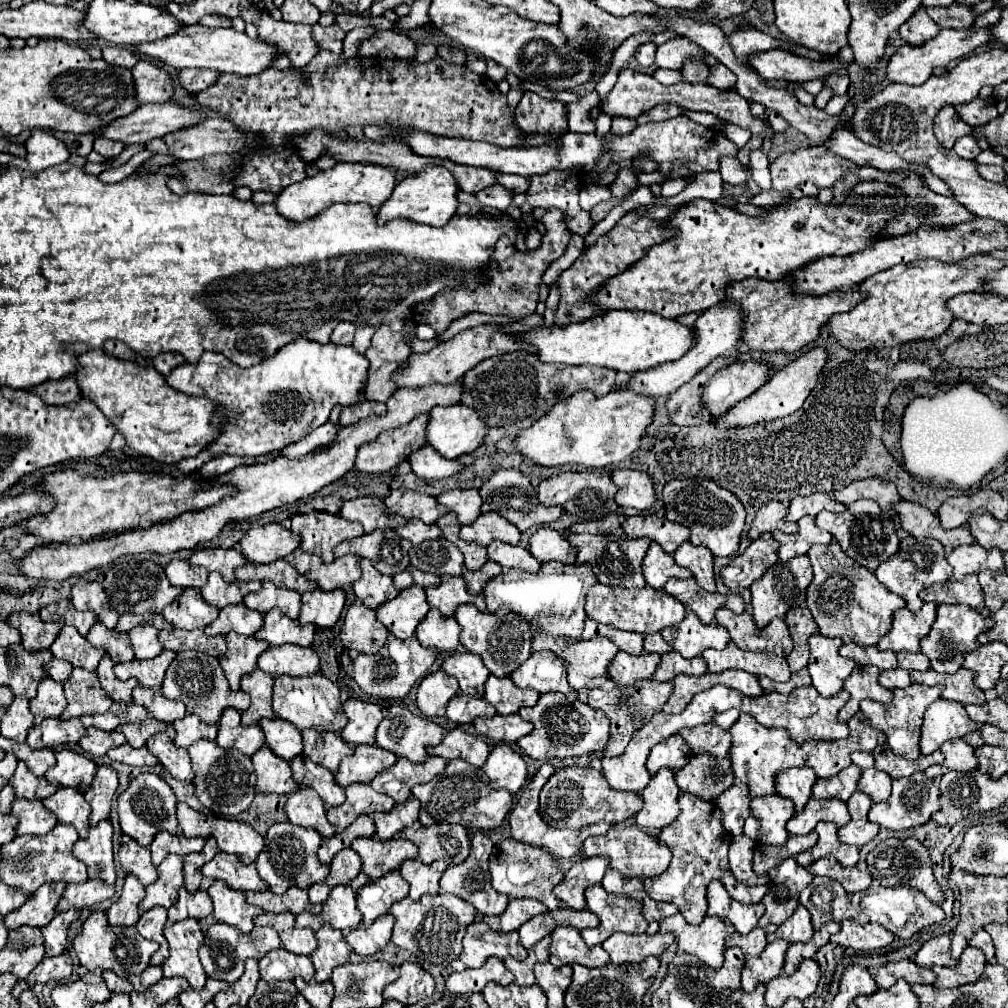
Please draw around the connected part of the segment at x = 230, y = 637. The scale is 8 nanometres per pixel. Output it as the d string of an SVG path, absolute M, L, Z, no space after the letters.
M229 632L225 638L227 652L219 658L219 662L225 672L225 678L229 680L231 690L239 690L241 678L257 668L257 658L269 648L269 644L253 636L241 636L237 632Z

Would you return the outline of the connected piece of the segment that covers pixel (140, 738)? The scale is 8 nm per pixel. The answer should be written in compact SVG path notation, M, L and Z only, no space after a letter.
M147 718L141 722L129 722L129 724L121 724L117 726L117 732L125 734L129 746L133 748L141 748L147 744L147 740L157 734L157 732L167 732L171 726L165 722L159 722L155 718Z

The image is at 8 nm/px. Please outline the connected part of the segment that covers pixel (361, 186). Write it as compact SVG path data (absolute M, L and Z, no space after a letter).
M337 162L333 168L321 170L313 178L305 178L303 182L285 188L277 196L275 206L285 218L289 218L293 222L303 222L307 218L313 218L315 214L319 214L321 210L329 208L335 202L365 202L371 208L379 210L381 204L393 192L395 184L397 184L397 172L387 166L359 164L359 162L355 162L355 164L353 162Z

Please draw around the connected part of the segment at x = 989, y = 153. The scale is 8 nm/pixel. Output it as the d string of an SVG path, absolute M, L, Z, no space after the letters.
M991 148L986 149L982 151L975 159L974 161L978 164L991 164L991 165L997 165L1002 166L1005 158L1001 156L1000 154L997 154L997 152L993 152Z

